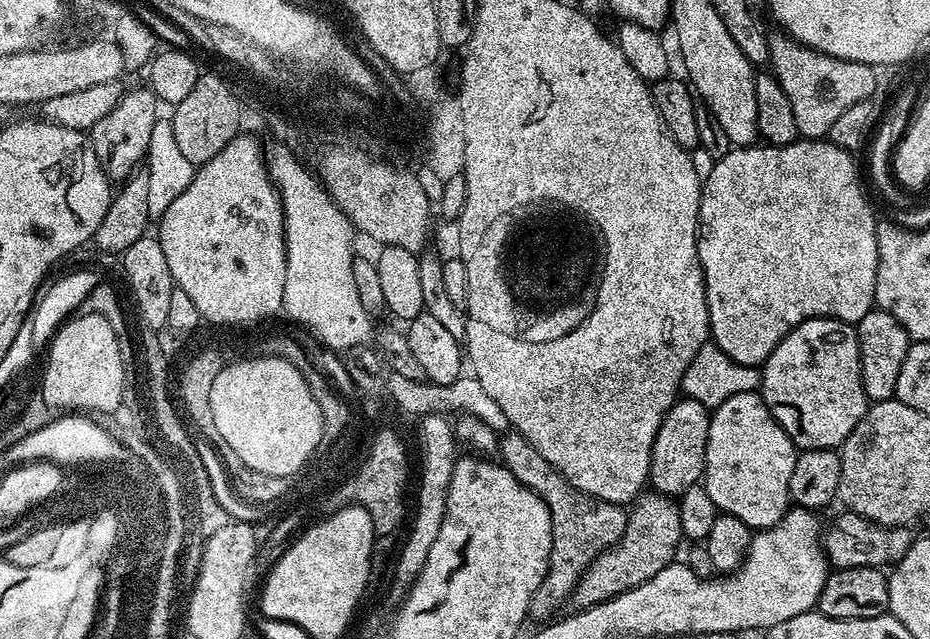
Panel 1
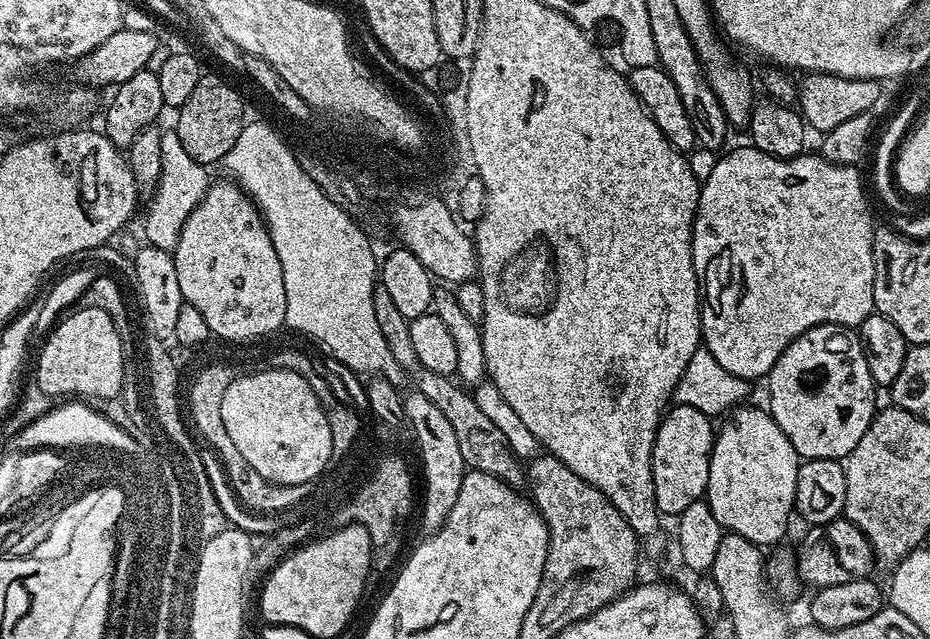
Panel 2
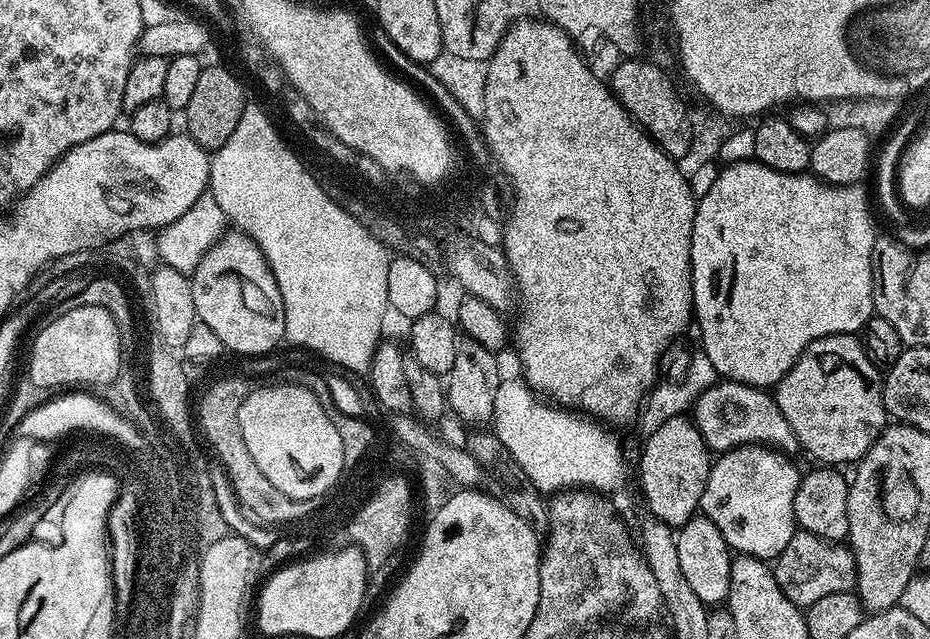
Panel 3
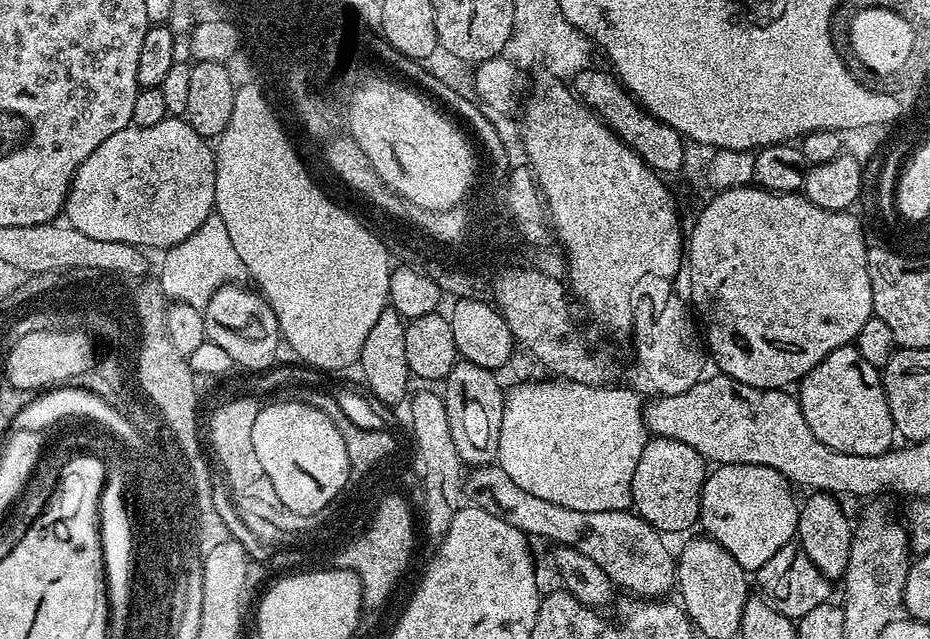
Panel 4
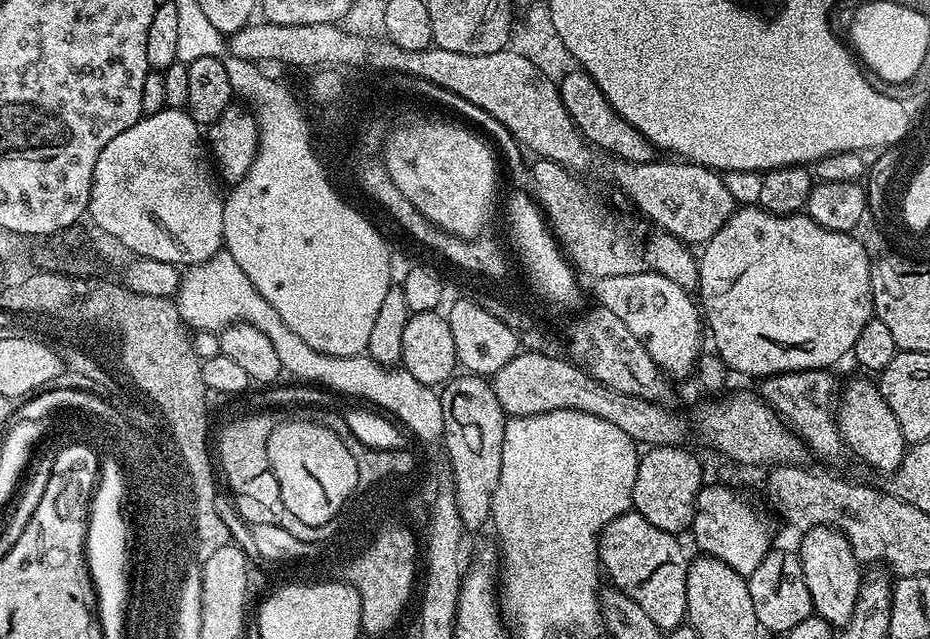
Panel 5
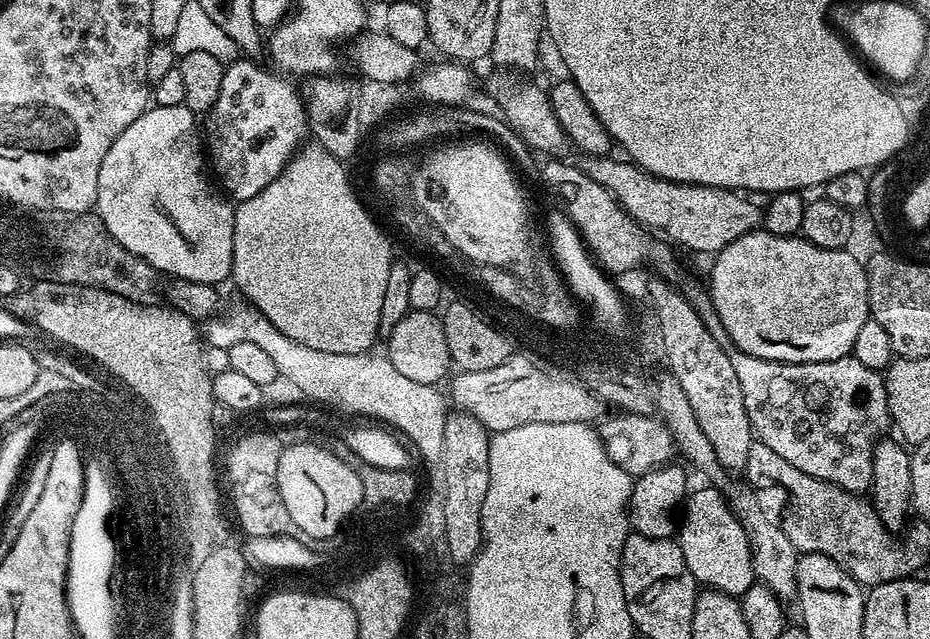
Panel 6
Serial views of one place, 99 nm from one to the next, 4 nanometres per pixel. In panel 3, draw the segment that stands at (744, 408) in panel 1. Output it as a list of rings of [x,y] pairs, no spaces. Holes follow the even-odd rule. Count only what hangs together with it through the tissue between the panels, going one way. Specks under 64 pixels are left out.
[[[747,444],[741,448],[715,457],[712,469],[706,482],[706,490],[700,499],[700,512],[722,530],[722,538],[726,538],[729,549],[741,556],[753,556],[765,562],[775,561],[777,556],[786,550],[790,538],[798,530],[794,514],[794,494],[800,485],[801,469],[791,464],[785,453],[763,444]]]

